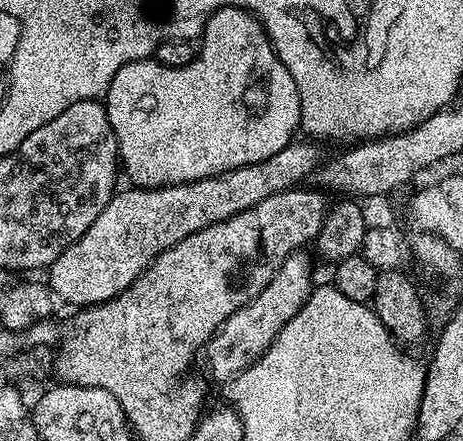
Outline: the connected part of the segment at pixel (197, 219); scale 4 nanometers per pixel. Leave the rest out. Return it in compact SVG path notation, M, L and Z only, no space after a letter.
M292 141L285 149L281 149L281 153L273 153L273 157L265 157L265 161L257 161L253 165L238 167L232 171L227 171L223 175L216 175L213 179L202 179L201 181L182 183L181 185L173 185L172 187L132 186L130 188L131 191L123 191L123 189L116 190L115 194L111 196L109 205L105 205L105 209L101 209L97 221L93 221L93 225L89 225L89 229L85 229L85 233L81 237L77 237L77 241L73 241L73 245L69 245L69 249L65 249L65 253L61 253L61 257L57 257L57 261L51 264L49 270L46 272L46 275L48 274L48 280L46 279L46 282L51 288L52 295L59 301L63 302L64 299L67 303L76 303L74 306L79 309L90 307L97 303L107 303L111 299L116 299L158 255L165 253L165 249L177 245L177 241L185 241L185 237L189 237L209 225L217 225L217 221L225 221L245 209L253 209L253 205L257 205L257 201L265 201L265 197L273 197L273 193L289 191L292 187L300 186L300 184L304 182L302 179L305 178L307 174L308 178L308 176L320 166L321 158L319 159L319 151L313 144L299 142L300 141Z

